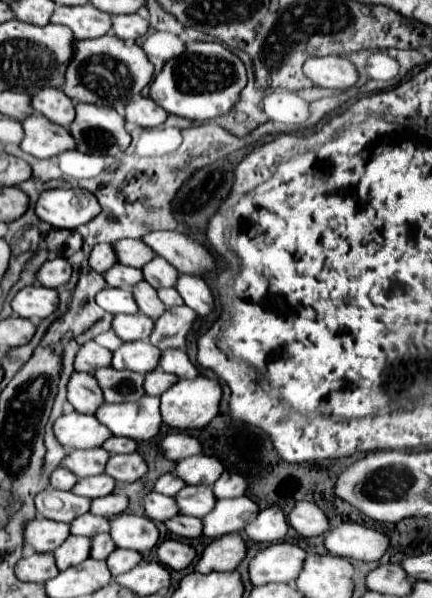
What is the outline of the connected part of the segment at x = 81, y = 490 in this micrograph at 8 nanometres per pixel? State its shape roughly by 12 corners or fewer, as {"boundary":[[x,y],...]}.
{"boundary":[[109,475],[81,479],[73,493],[83,497],[105,497],[115,489]]}

